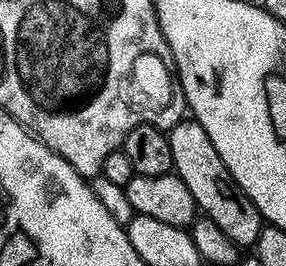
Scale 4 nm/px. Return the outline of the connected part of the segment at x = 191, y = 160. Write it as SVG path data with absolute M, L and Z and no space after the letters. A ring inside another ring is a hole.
M194 119L179 121L173 129L167 130L167 137L173 155L173 170L176 176L186 183L190 195L194 195L197 210L209 217L234 243L241 247L255 246L262 228L262 218L258 207L238 187L238 183L230 175L226 163L222 163L222 155L214 143L210 143L210 135Z

